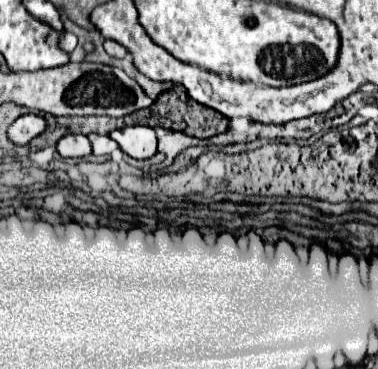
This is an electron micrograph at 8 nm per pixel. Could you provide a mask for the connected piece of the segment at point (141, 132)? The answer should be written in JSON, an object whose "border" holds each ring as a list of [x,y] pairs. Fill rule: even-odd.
{"border":[[[150,126],[120,128],[120,130],[114,130],[110,134],[110,138],[114,142],[118,142],[122,152],[126,152],[128,156],[132,156],[136,160],[152,158],[158,152],[158,138],[156,138],[154,128],[150,128]]]}

